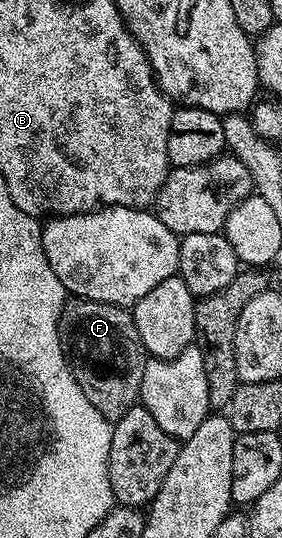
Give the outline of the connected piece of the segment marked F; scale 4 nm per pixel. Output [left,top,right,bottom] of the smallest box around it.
[58,298,148,421]

